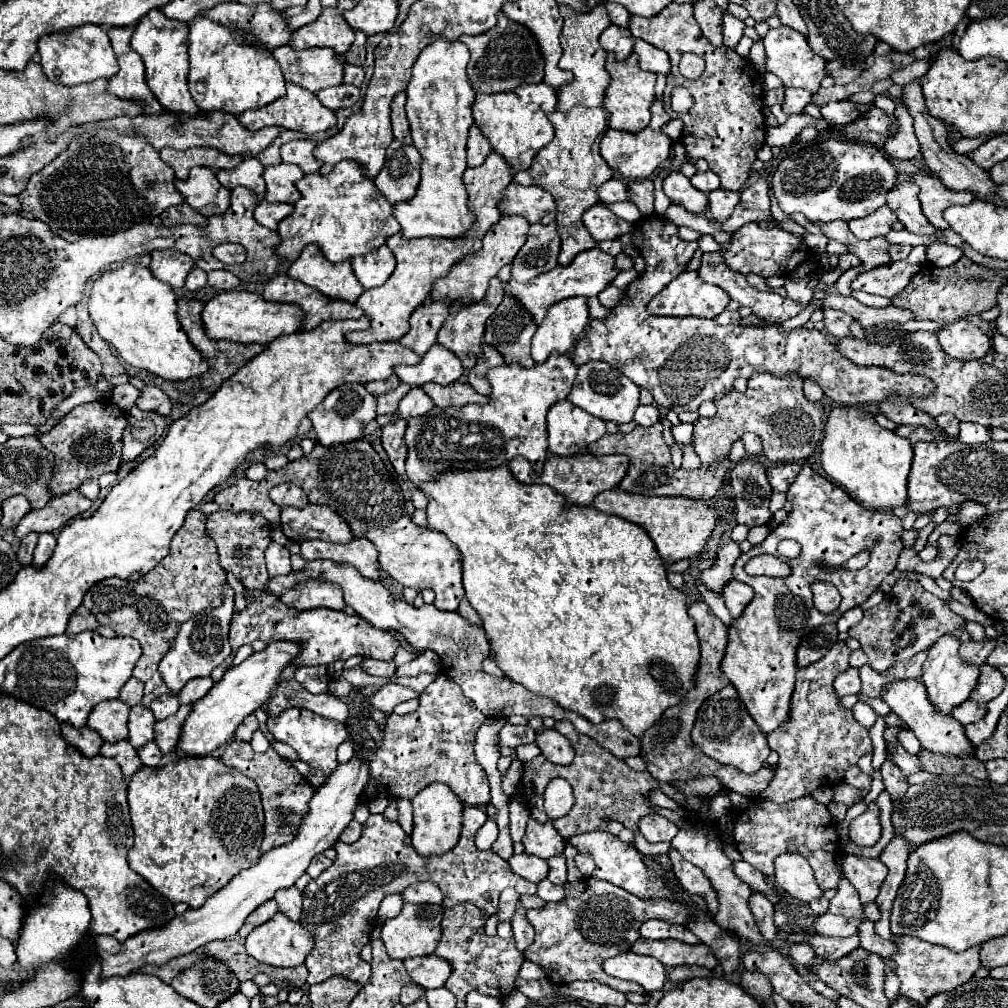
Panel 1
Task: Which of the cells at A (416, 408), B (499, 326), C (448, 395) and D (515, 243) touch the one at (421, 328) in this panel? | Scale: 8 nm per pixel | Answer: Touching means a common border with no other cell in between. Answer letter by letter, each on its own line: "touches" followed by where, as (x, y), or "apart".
A: apart
B: apart
C: apart
D: touches (439, 300)

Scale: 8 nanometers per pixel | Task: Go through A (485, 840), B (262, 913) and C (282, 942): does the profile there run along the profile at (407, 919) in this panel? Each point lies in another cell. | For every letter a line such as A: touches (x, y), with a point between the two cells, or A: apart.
A: apart
B: apart
C: apart

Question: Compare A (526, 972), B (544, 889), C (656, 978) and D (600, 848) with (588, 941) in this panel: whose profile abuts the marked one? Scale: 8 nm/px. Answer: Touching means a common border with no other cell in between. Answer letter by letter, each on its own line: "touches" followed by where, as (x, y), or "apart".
A: touches (539, 965)
B: touches (560, 899)
C: touches (621, 978)
D: touches (631, 892)

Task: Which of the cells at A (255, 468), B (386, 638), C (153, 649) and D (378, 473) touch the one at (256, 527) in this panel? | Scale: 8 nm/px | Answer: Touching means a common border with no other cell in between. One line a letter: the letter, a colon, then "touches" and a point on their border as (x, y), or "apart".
A: apart
B: touches (256, 591)
C: touches (215, 545)
D: touches (248, 512)

